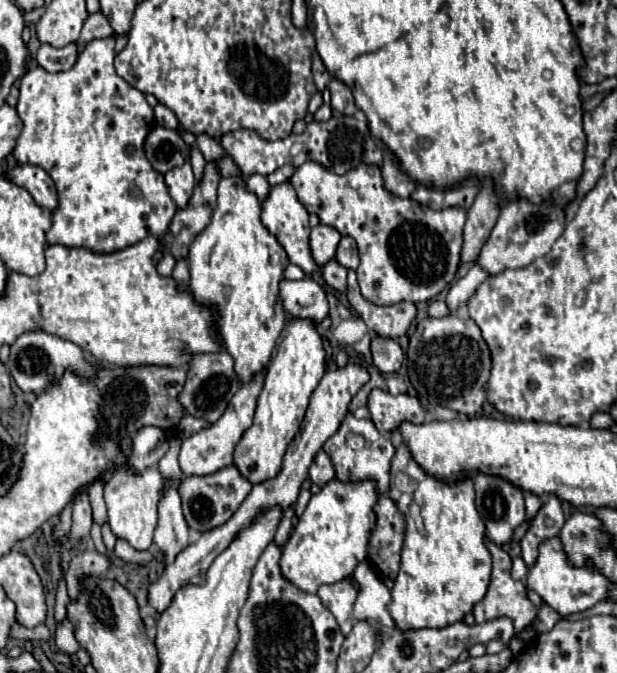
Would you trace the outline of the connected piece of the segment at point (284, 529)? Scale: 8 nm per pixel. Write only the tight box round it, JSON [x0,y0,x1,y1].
[274,504,296,546]

